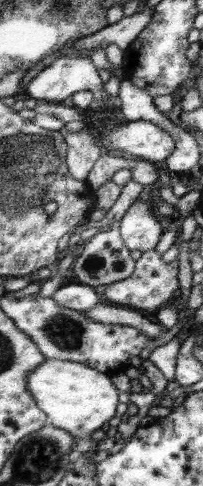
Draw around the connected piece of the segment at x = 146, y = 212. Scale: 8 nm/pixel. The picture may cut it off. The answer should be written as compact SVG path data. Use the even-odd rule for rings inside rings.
M146 199L136 200L123 215L123 219L119 220L121 237L131 251L146 252L157 247L165 229L153 215L153 208Z

